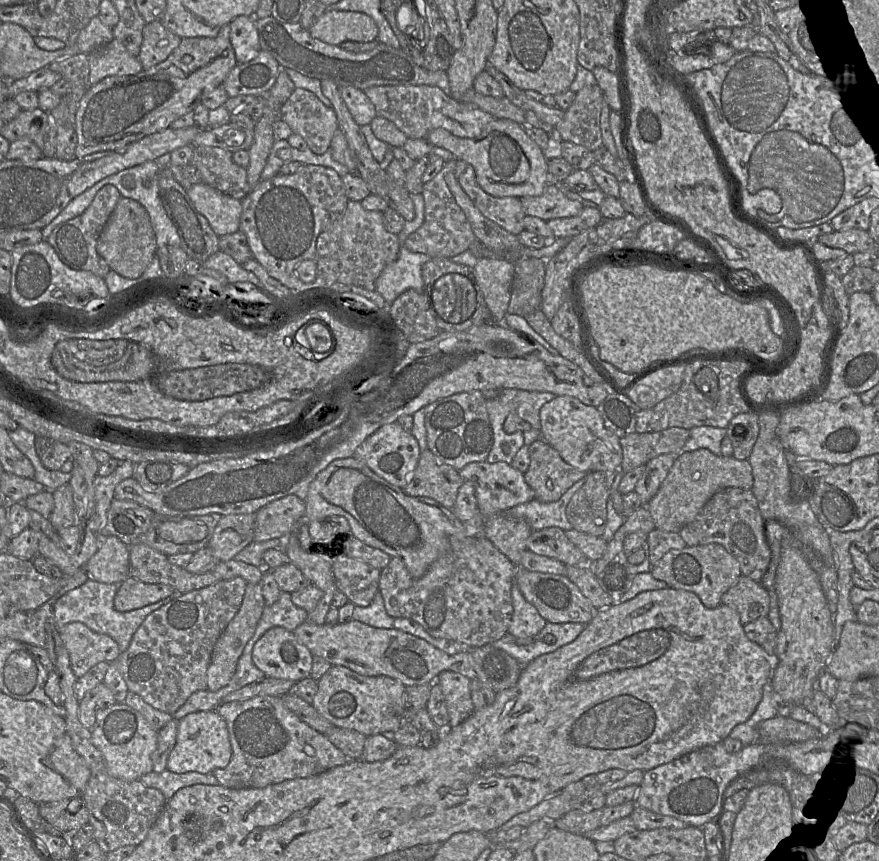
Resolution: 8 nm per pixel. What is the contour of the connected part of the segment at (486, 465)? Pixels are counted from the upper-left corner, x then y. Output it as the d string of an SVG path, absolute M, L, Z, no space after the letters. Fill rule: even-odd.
M472 462L459 470L459 474L464 481L473 483L478 508L484 518L534 499L535 493L526 483L524 474L506 462Z

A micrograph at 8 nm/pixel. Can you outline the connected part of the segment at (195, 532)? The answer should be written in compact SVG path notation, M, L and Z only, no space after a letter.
M192 517L170 519L162 522L158 527L161 538L176 544L198 542L209 534L204 523L198 523Z

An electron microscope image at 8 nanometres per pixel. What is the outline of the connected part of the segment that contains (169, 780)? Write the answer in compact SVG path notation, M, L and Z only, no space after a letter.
M164 770L161 773L150 772L143 775L140 781L144 786L159 790L169 800L181 788L195 784L217 785L218 780L212 773L185 772L181 774Z

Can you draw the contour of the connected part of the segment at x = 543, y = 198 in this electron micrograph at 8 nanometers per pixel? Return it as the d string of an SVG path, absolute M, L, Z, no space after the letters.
M550 182L540 196L525 196L520 198L523 210L527 216L535 216L548 221L556 218L567 218L579 215L584 206L569 199L559 188L561 182Z

